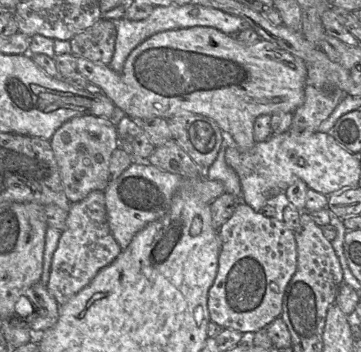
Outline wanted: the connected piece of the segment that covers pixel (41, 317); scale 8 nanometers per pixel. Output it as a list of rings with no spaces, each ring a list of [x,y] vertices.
[[[38,282],[27,289],[25,296],[33,303],[34,312],[26,318],[19,319],[26,320],[31,329],[35,332],[44,332],[53,327],[59,318],[59,305],[55,298],[49,293],[47,286],[44,286],[41,282]]]

